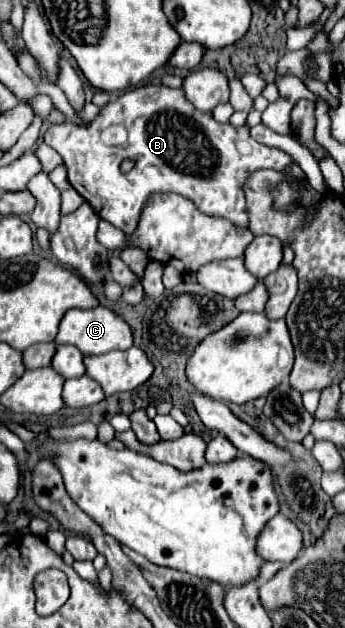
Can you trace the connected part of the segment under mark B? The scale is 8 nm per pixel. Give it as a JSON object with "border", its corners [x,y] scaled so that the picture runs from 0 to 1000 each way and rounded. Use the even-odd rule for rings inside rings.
{"border":[[[420,134],[357,146],[299,169],[293,182],[246,204],[206,194],[148,197],[125,223],[188,255],[206,296],[299,350],[362,373],[397,363],[409,334],[443,309],[525,309],[559,318],[594,341],[716,360],[704,290],[722,274],[745,268],[820,274],[855,261],[820,239],[757,232],[757,226],[733,223],[716,201],[675,204],[670,197],[635,197],[617,191],[612,178],[571,175],[525,140],[472,134]],[[328,197],[368,204],[368,223],[345,232],[299,229],[293,223],[293,210]],[[357,252],[391,258],[380,277],[345,271]]]}

